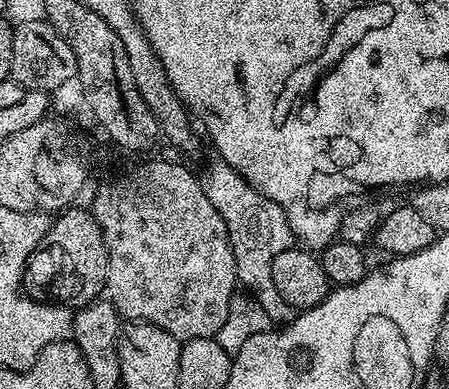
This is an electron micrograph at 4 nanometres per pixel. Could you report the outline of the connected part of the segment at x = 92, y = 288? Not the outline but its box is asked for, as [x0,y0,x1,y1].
[25,207,107,307]

